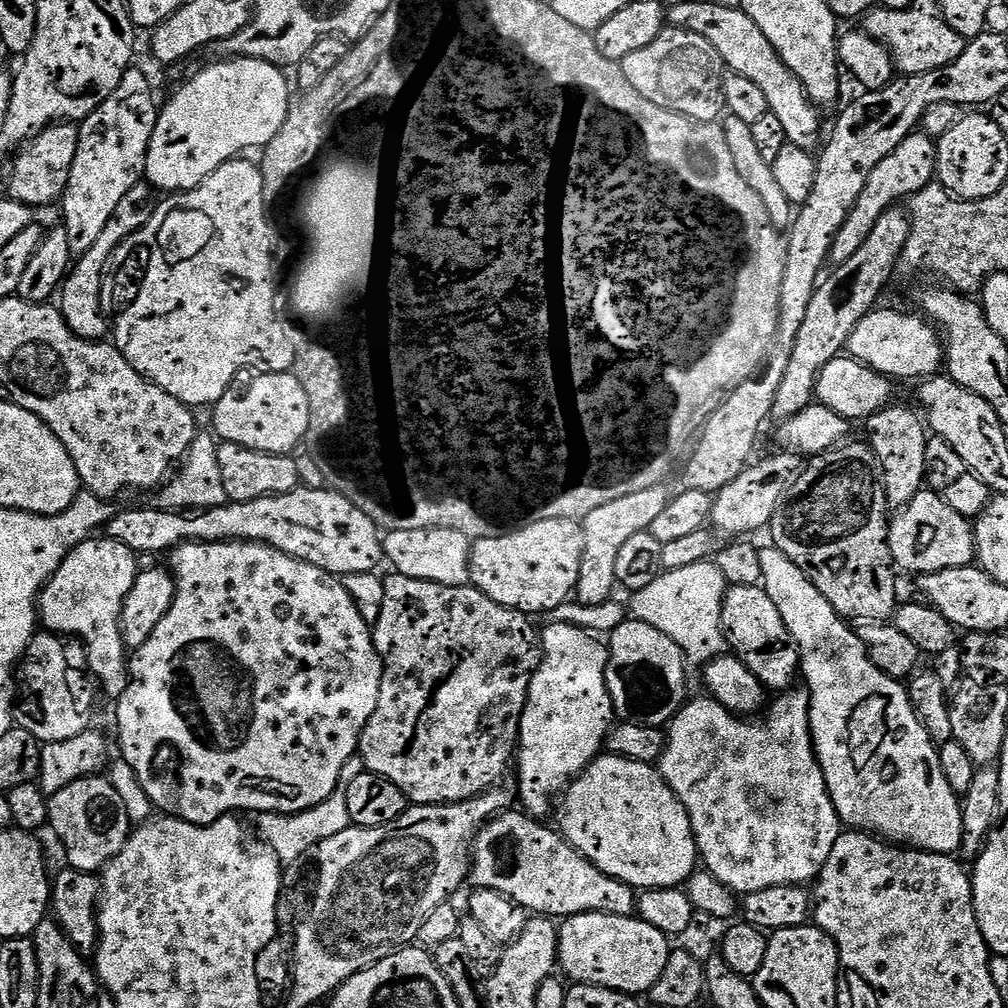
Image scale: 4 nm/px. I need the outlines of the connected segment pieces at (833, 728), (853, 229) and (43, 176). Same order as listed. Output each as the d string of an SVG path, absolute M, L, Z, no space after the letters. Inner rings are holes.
M775 546L767 547L759 549L762 587L766 594L770 594L770 602L774 602L774 606L778 606L778 614L782 614L782 622L786 622L789 637L796 643L796 649L800 652L802 680L808 683L806 691L808 694L808 721L812 731L812 748L815 750L818 762L822 766L822 774L826 778L828 793L834 802L836 813L840 816L841 825L852 830L863 830L869 834L875 834L897 846L918 848L921 852L959 853L964 842L962 810L960 809L962 800L954 790L950 790L950 782L946 782L946 774L942 774L942 762L940 761L938 745L932 741L930 734L926 734L922 722L918 722L908 697L907 687L894 677L887 676L869 658L866 646L860 641L853 625L845 620L843 616L839 616L834 610L834 606L830 606L830 602L826 602L826 598L820 593L818 586L814 586L814 582L810 582L810 578L806 574L802 574L802 570L798 570L798 566L794 566L794 562L790 562L790 558L786 558L786 554L782 554L782 550L778 550Z
M915 132L909 135L887 155L882 162L878 162L874 170L870 172L866 186L859 195L858 202L851 208L850 214L839 228L838 234L832 243L829 252L831 261L837 265L848 261L854 256L855 251L874 230L878 218L889 208L897 205L900 199L906 200L921 192L926 185L933 183L936 170L936 142L933 137L923 132Z
M57 122L42 130L15 153L11 161L12 173L8 176L7 195L19 204L29 205L36 210L43 204L52 204L55 200L57 203L70 182L74 154L78 154L79 141L80 129L72 122Z

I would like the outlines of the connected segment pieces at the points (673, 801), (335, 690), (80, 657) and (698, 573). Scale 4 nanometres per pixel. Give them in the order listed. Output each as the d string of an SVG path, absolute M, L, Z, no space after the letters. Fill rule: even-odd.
M601 754L569 783L558 800L558 831L598 870L626 882L631 888L680 888L697 871L698 853L690 814L651 764L627 760L625 756Z
M223 540L213 544L185 542L172 549L170 559L176 595L172 598L166 618L158 622L154 634L150 634L142 647L135 649L133 656L136 657L133 660L131 657L127 665L128 685L115 701L116 732L120 735L119 755L128 763L130 770L134 770L140 785L148 789L148 797L157 809L175 814L191 824L212 824L220 816L229 814L291 814L318 806L341 787L342 766L357 755L362 730L378 706L384 663L372 640L372 628L358 614L358 608L346 594L343 583L333 579L330 573L290 554L282 554L282 550L268 544L259 544L257 540ZM167 741L174 742L178 760L180 756L180 793L177 796L160 796L159 790L154 788L158 773L156 751L162 742Z
M47 630L37 631L15 669L14 684L18 689L15 727L30 730L41 745L66 742L89 731L92 703L96 700L96 692L98 696L98 688L88 670L88 656L79 639Z
M703 560L694 566L682 566L682 570L661 571L660 575L654 578L654 582L650 582L650 586L642 586L642 590L631 593L630 616L633 620L641 620L654 626L654 630L662 630L666 638L670 638L684 651L685 657L691 663L693 660L697 666L703 666L715 656L721 655L726 648L722 634L722 602L729 587L722 578L722 570L718 570L718 566L712 560Z

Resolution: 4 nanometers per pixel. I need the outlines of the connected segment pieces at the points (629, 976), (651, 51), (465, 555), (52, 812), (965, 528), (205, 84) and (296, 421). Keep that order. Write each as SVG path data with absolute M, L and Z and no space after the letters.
M583 912L567 917L559 925L556 941L558 968L569 981L577 984L597 984L619 992L646 994L666 966L670 951L668 943L670 940L665 932L635 915Z
M665 27L660 36L654 38L654 42L650 42L650 46L642 46L642 50L634 50L634 54L626 54L626 58L619 61L619 65L622 74L626 74L626 82L630 82L630 86L634 86L634 90L638 90L642 98L654 102L654 106L662 106L666 110L702 122L719 121L725 111L724 59L714 46L710 46L710 42L706 42L706 38L702 38L702 34L694 34L685 28Z
M427 528L426 530L394 530L382 540L384 560L392 563L397 573L406 578L438 582L442 586L467 588L470 584L472 541L458 530Z
M100 774L84 776L70 782L70 786L51 793L48 801L48 824L56 831L68 855L67 867L80 872L99 873L128 841L130 821L126 806L122 806L122 798L118 798L118 790L114 790L111 779L102 777Z
M921 490L904 508L891 517L888 549L897 569L923 574L969 567L976 559L976 533L969 517L958 514L938 493Z
M221 60L219 62L211 62L205 66L201 72L196 72L172 97L168 100L168 105L159 109L156 125L154 126L154 134L150 138L150 150L146 154L146 166L144 167L144 176L147 183L153 188L164 194L175 194L178 192L189 192L191 188L197 188L206 178L210 178L210 174L214 174L214 170L218 170L218 166L222 166L228 160L235 160L247 148L256 148L262 150L274 138L274 134L278 134L278 130L282 130L282 122L286 122L288 117L288 109L290 107L290 99L288 100L288 84L290 88L290 80L283 76L281 69L274 64L268 64L265 60Z
M262 372L253 377L245 384L237 383L228 388L211 409L215 435L221 441L250 450L295 453L307 437L310 426L310 402L306 390L302 390L302 382L292 372Z

